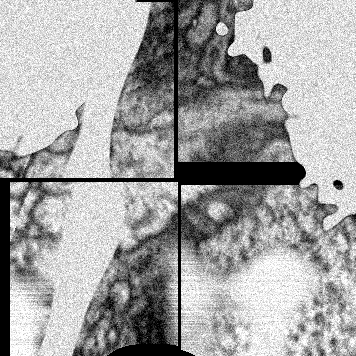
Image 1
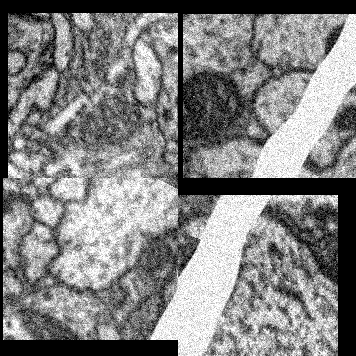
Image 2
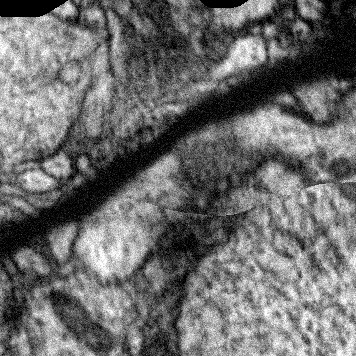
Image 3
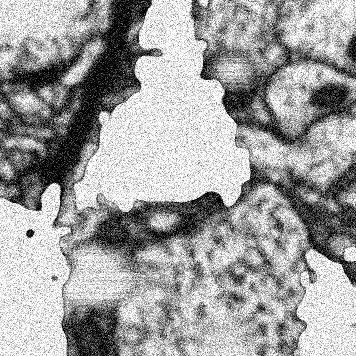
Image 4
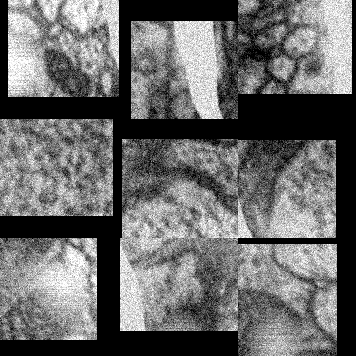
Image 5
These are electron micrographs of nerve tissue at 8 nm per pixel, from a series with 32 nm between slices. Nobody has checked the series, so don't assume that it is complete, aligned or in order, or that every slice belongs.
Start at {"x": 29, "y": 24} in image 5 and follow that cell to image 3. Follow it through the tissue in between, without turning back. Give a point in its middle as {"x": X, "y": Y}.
{"x": 33, "y": 265}

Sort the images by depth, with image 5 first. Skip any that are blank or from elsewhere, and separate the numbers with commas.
5, 3, 2, 4, 1

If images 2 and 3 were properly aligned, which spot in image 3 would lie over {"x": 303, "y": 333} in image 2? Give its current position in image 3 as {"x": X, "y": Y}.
{"x": 315, "y": 292}

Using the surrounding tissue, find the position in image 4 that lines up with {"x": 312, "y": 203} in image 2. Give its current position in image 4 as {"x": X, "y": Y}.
{"x": 294, "y": 171}

